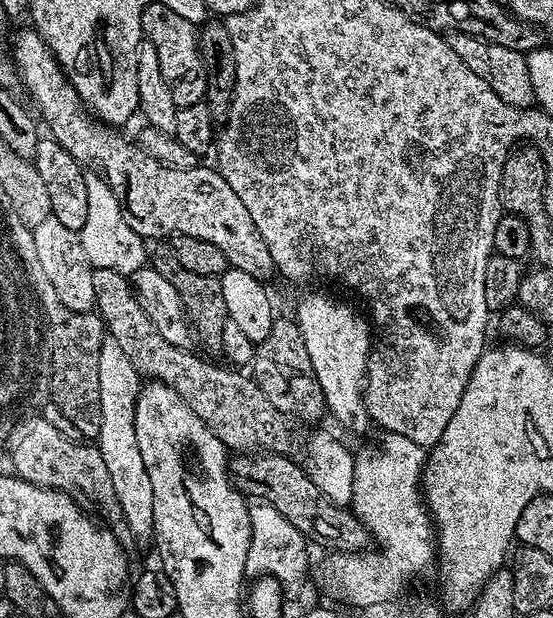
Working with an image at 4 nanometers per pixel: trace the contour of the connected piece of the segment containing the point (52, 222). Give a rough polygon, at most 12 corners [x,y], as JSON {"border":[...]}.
{"border":[[49,216],[33,228],[53,301],[91,313],[94,268],[79,231]]}

